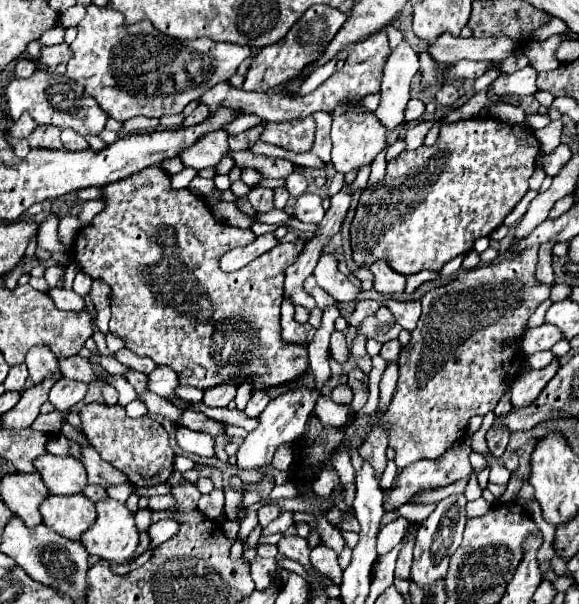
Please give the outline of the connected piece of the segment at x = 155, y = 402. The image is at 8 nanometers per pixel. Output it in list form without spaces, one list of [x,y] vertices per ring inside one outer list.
[[[149,392],[149,394],[145,394],[145,396],[137,396],[137,398],[145,402],[145,406],[147,406],[149,414],[169,418],[171,422],[177,422],[177,420],[183,416],[183,408],[175,406],[173,402],[169,402],[169,400],[165,400],[165,398],[161,398],[161,396],[153,394],[153,392]]]

